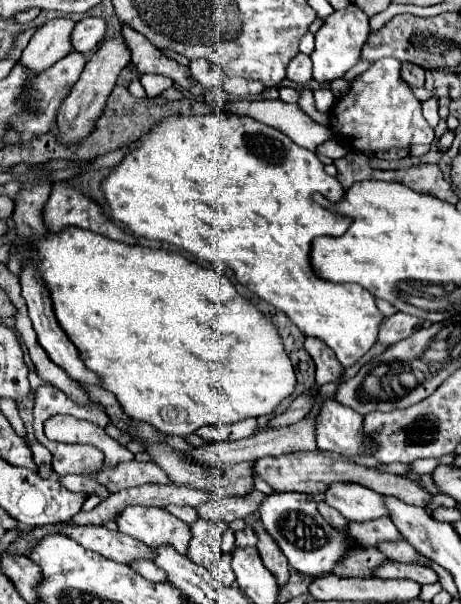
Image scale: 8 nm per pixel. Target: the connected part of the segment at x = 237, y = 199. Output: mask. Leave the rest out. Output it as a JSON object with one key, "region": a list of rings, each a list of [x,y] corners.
{"region":[[[209,113],[209,115],[199,115],[199,117],[169,117],[167,121],[161,121],[157,127],[153,127],[147,135],[141,137],[141,145],[131,151],[131,155],[127,155],[119,165],[117,169],[103,181],[103,191],[105,191],[105,197],[107,197],[107,203],[111,207],[111,215],[115,221],[121,221],[125,223],[135,235],[141,235],[141,237],[147,237],[147,239],[157,239],[157,241],[165,241],[169,245],[175,245],[179,249],[185,249],[189,253],[193,253],[197,259],[201,261],[209,261],[209,263],[221,263],[222,272],[230,275],[230,269],[233,269],[237,281],[241,285],[245,285],[247,289],[251,289],[253,293],[257,293],[263,301],[267,301],[269,305],[273,305],[275,309],[283,311],[291,321],[293,325],[299,327],[299,331],[305,335],[305,337],[315,337],[315,339],[321,339],[329,349],[333,349],[333,353],[337,355],[337,359],[341,361],[343,367],[351,367],[357,363],[359,357],[363,357],[371,347],[373,343],[377,341],[377,335],[379,335],[379,327],[383,323],[383,315],[381,311],[377,309],[375,305],[375,297],[363,289],[361,285],[355,285],[355,283],[331,283],[331,281],[325,281],[321,277],[317,277],[317,273],[313,271],[313,265],[311,265],[311,259],[309,259],[309,253],[311,253],[311,243],[315,237],[321,237],[321,235],[327,235],[327,237],[339,237],[343,235],[349,225],[351,225],[351,217],[343,217],[339,213],[333,213],[331,209],[319,205],[313,201],[313,195],[323,195],[327,201],[331,203],[339,203],[345,195],[345,189],[339,185],[337,177],[331,177],[323,171],[323,163],[317,159],[317,155],[309,149],[303,149],[299,145],[295,145],[287,135],[283,135],[279,129],[275,127],[269,127],[269,125],[263,125],[259,121],[251,121],[249,117],[235,117],[235,115],[225,115],[225,113]]]}

